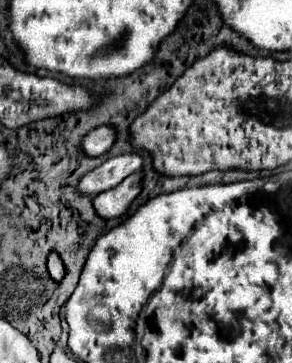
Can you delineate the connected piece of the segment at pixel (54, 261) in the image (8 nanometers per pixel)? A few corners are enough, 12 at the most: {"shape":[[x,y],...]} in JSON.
{"shape":[[56,252],[48,256],[48,274],[54,282],[64,280],[66,270]]}

